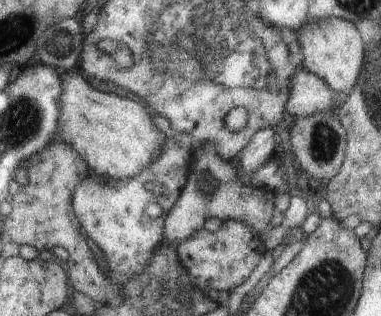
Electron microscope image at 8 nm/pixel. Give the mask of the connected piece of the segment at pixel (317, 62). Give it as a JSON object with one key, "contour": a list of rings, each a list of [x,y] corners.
{"contour":[[[331,17],[303,25],[296,34],[304,56],[301,66],[324,79],[333,91],[350,93],[363,64],[363,40],[357,28],[345,19]]]}

